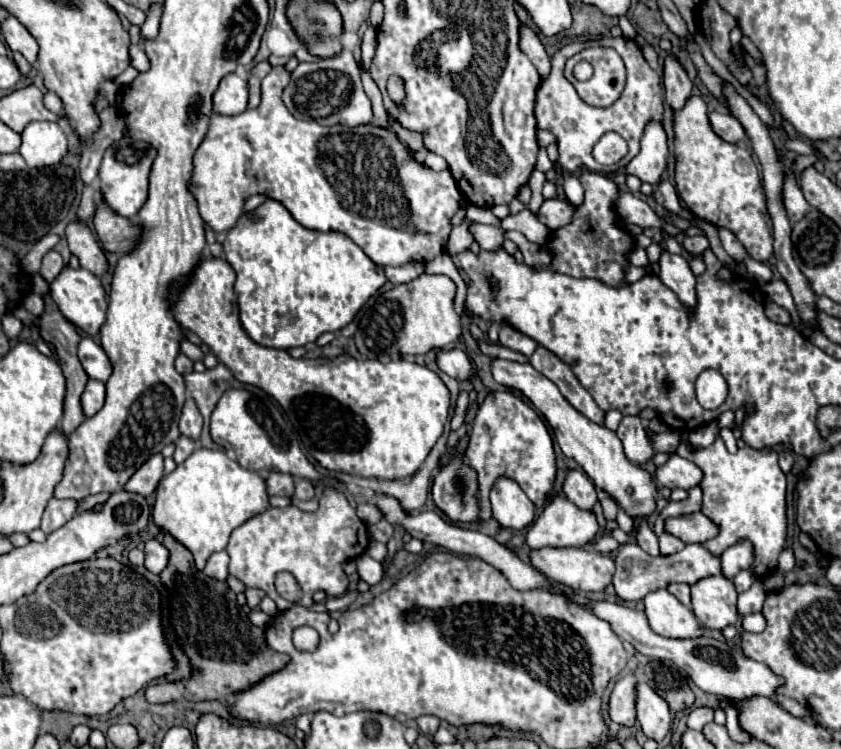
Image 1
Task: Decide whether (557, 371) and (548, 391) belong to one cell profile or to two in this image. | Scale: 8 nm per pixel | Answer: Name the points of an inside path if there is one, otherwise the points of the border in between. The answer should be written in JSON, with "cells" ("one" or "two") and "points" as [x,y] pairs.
{"cells":"two","points":[[529,361],[540,374],[549,378],[558,386],[562,396],[580,414],[586,416],[594,424],[604,425]]}

